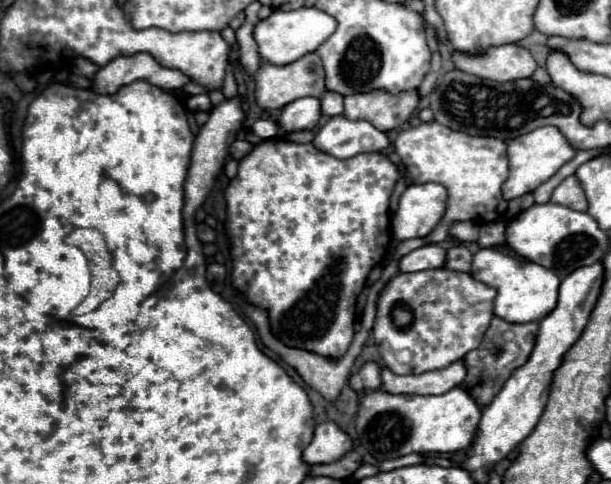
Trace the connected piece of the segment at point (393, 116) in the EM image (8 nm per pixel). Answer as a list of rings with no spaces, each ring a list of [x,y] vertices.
[[[372,90],[366,94],[346,96],[344,116],[350,120],[366,120],[380,132],[388,132],[406,122],[416,106],[416,92],[402,92],[392,96],[384,90]]]

